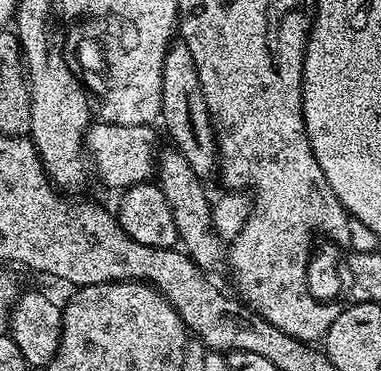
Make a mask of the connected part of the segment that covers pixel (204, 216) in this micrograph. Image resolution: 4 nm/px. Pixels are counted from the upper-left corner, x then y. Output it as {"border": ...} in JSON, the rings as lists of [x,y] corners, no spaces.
{"border":[[[169,150],[162,156],[160,153],[156,157],[155,183],[161,188],[163,197],[171,208],[180,247],[200,266],[202,272],[213,274],[220,264],[222,267],[226,263],[227,248],[213,230],[211,196],[205,193],[206,185],[197,177],[195,170],[187,166],[187,158],[183,158],[183,154],[175,150]]]}

